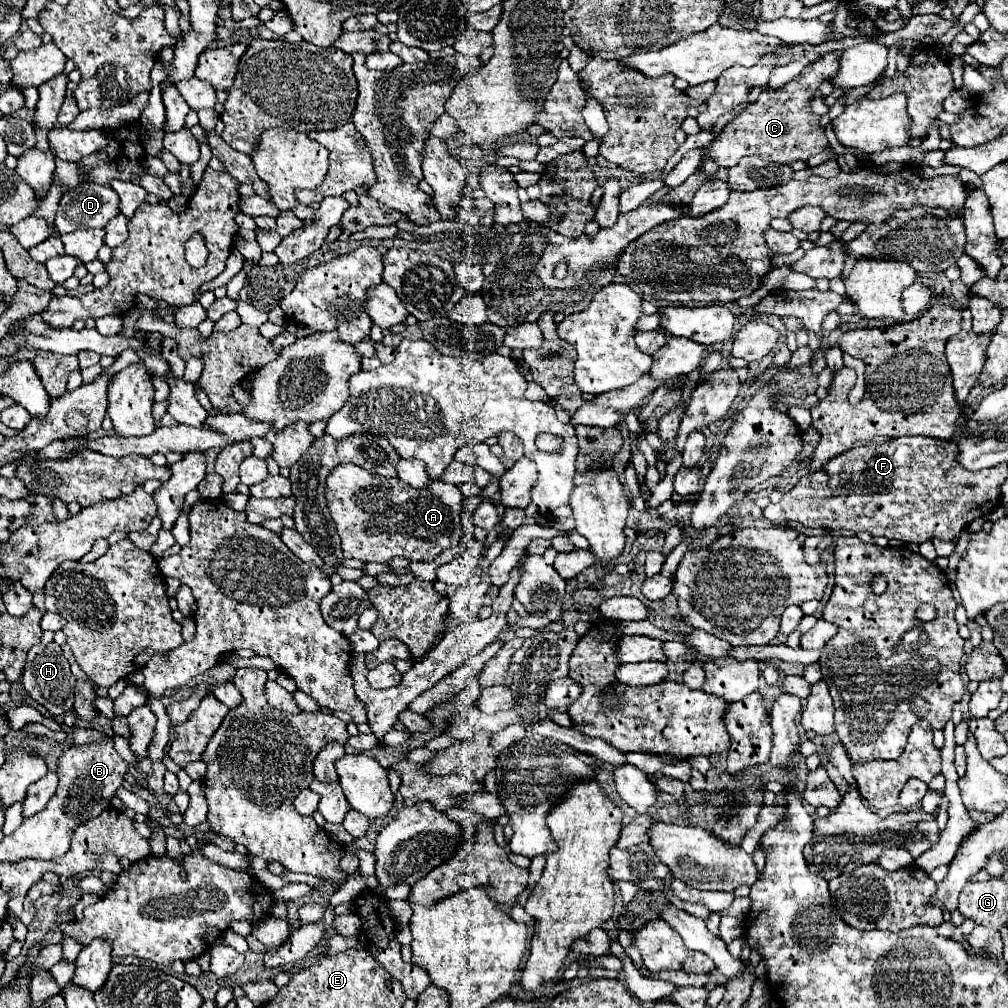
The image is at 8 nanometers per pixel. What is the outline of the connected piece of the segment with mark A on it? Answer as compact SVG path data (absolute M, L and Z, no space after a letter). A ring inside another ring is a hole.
M339 464L327 480L327 504L331 508L331 518L337 524L341 536L341 548L345 558L355 558L361 562L391 562L397 556L429 562L435 560L443 550L457 546L463 536L461 526L461 490L443 480L431 480L429 488L417 490L403 480L371 474L355 464Z

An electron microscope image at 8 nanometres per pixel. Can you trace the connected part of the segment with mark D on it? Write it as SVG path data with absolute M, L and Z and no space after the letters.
M83 182L75 190L63 194L55 216L59 232L73 232L81 228L103 228L119 210L119 196L111 186Z

